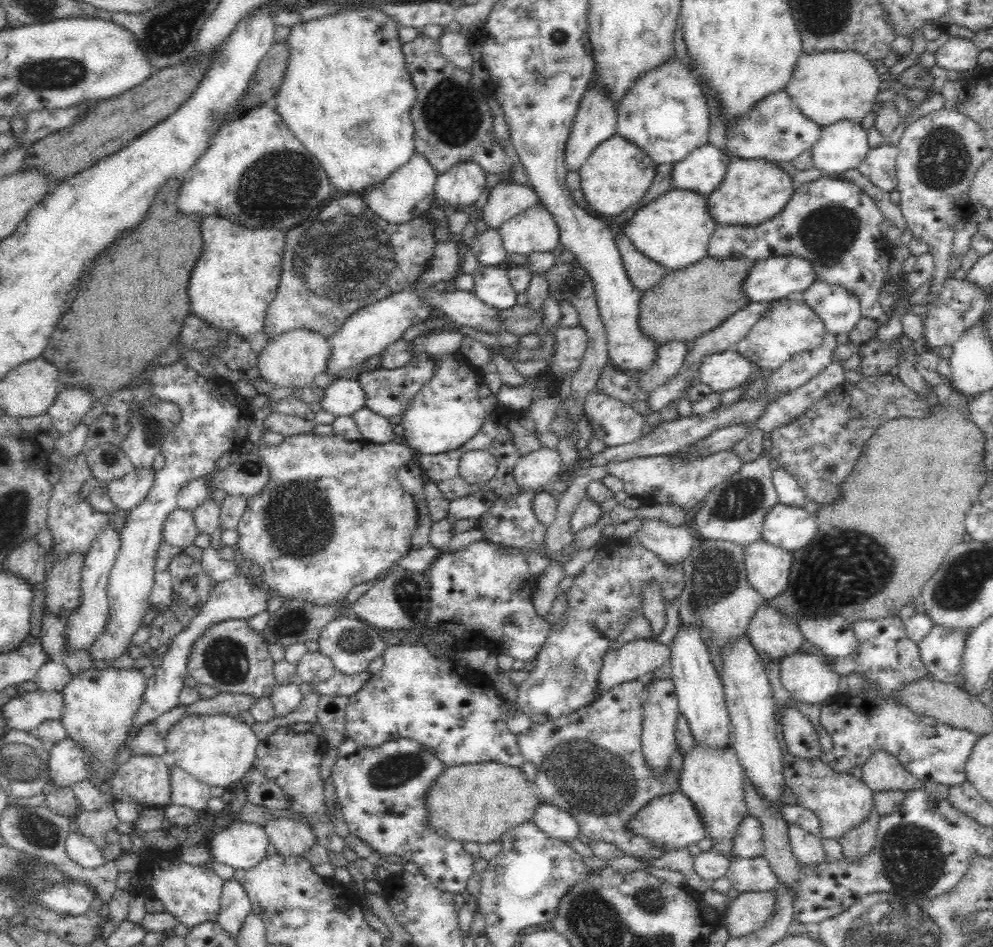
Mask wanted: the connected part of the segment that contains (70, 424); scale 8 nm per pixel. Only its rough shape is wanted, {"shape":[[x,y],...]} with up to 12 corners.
{"shape":[[61,386],[47,410],[61,435],[84,422],[92,395]]}

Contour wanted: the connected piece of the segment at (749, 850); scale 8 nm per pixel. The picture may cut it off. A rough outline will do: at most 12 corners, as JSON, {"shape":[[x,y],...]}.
{"shape":[[751,814],[740,821],[732,854],[763,856],[761,822]]}

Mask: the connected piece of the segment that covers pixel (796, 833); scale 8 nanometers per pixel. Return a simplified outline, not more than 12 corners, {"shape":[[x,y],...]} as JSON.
{"shape":[[798,824],[788,836],[799,866],[819,871],[822,840]]}

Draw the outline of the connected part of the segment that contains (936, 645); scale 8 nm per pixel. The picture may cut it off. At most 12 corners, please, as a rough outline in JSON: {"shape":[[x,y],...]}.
{"shape":[[933,625],[917,643],[934,679],[962,686],[958,664],[970,629]]}

